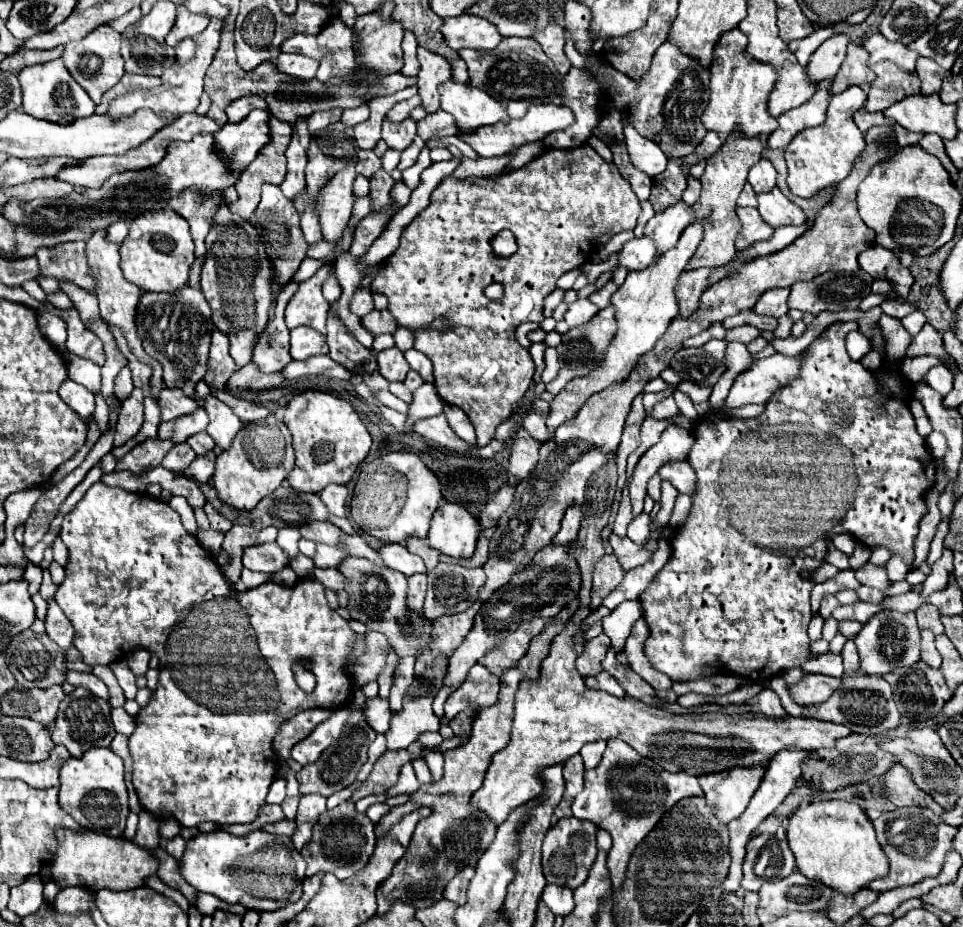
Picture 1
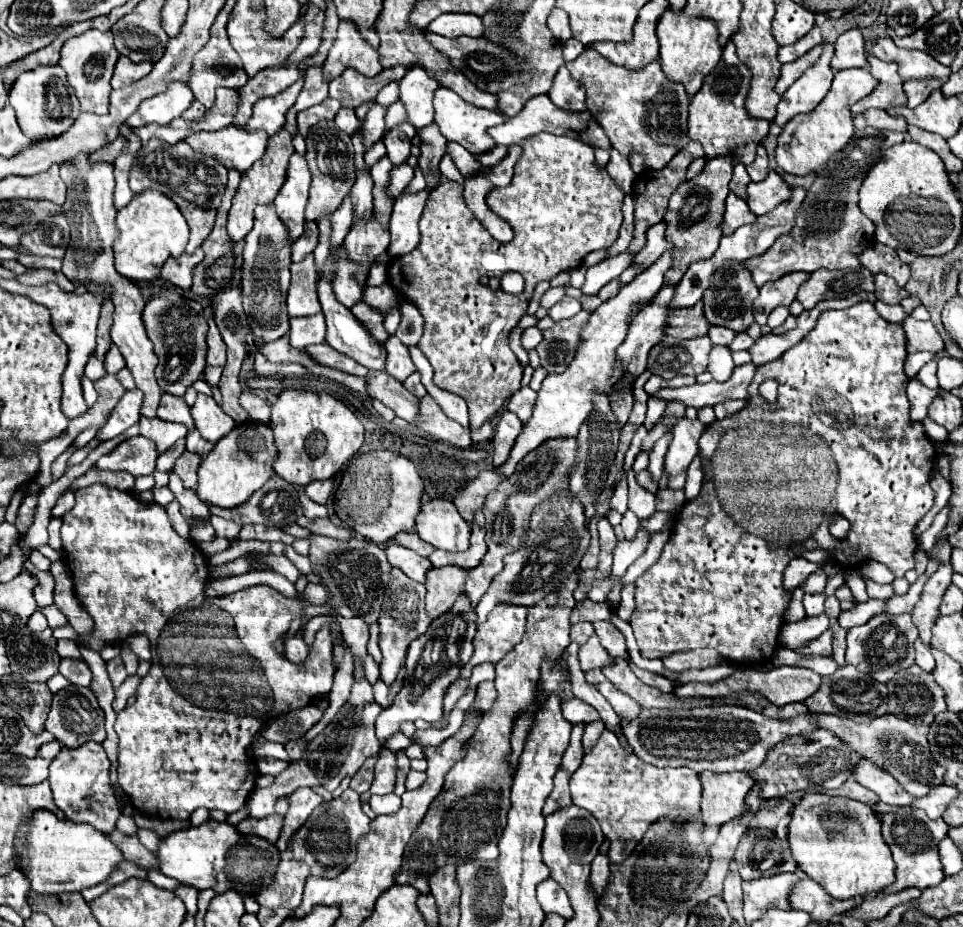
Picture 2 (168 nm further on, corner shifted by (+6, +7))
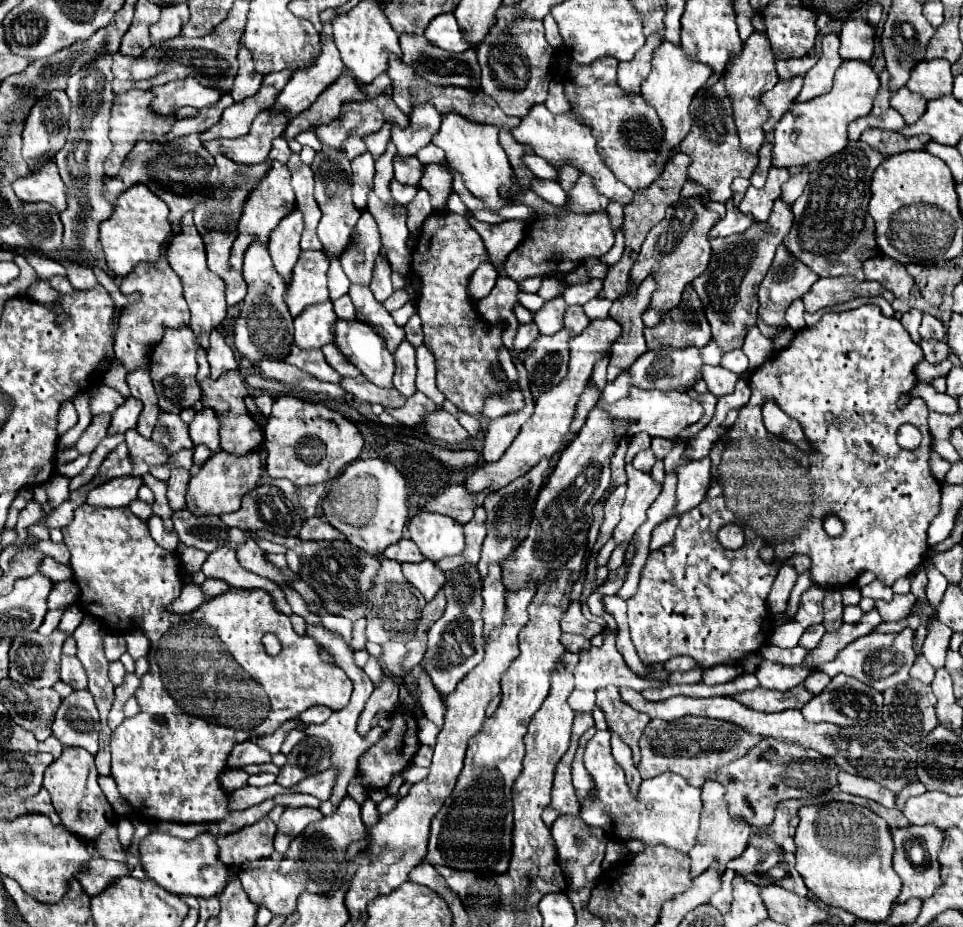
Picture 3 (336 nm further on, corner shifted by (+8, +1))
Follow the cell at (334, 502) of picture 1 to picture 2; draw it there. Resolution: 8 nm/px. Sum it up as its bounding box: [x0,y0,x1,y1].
[306,480,334,504]

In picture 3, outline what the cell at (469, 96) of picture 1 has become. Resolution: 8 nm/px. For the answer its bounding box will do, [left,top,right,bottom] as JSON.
[432,114,518,210]

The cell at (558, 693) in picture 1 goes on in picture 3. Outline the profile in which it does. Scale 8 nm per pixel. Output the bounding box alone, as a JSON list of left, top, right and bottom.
[638,716,762,786]

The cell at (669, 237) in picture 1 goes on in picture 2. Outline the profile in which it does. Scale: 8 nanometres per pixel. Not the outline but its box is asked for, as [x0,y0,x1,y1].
[620,222,670,284]

